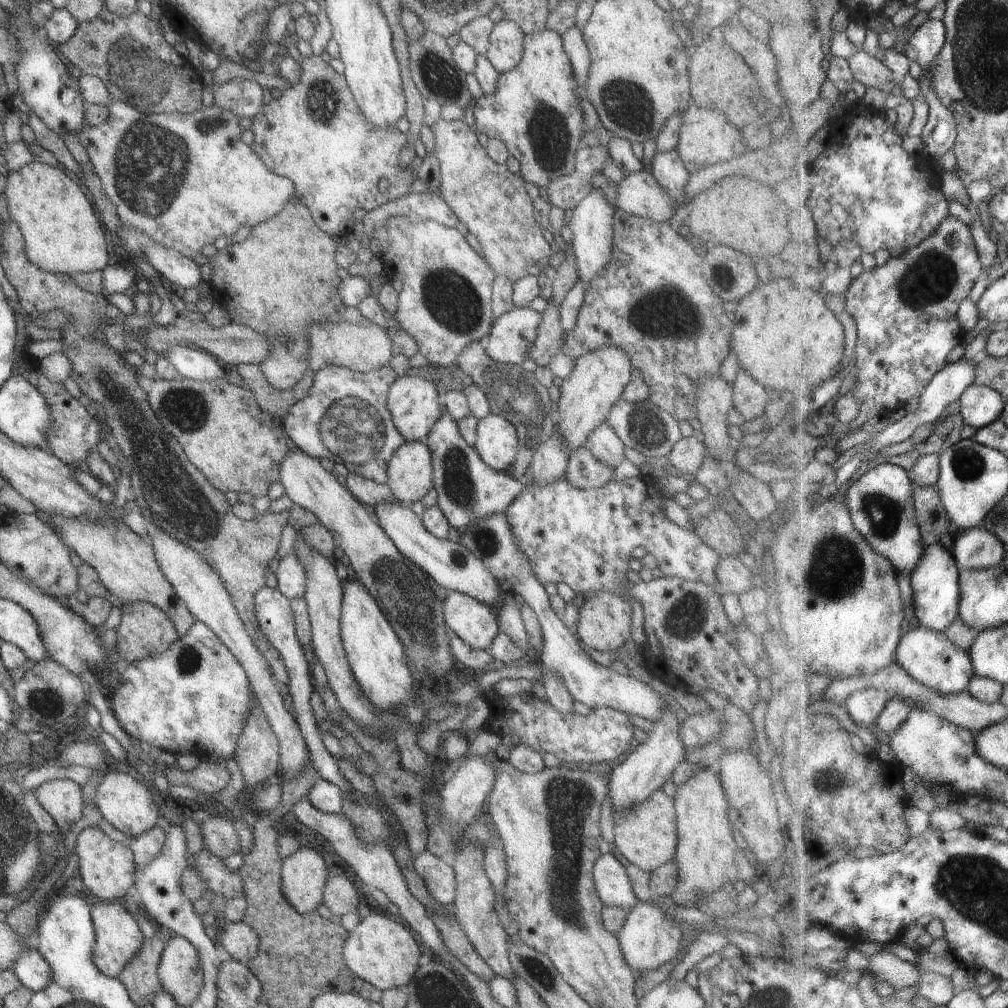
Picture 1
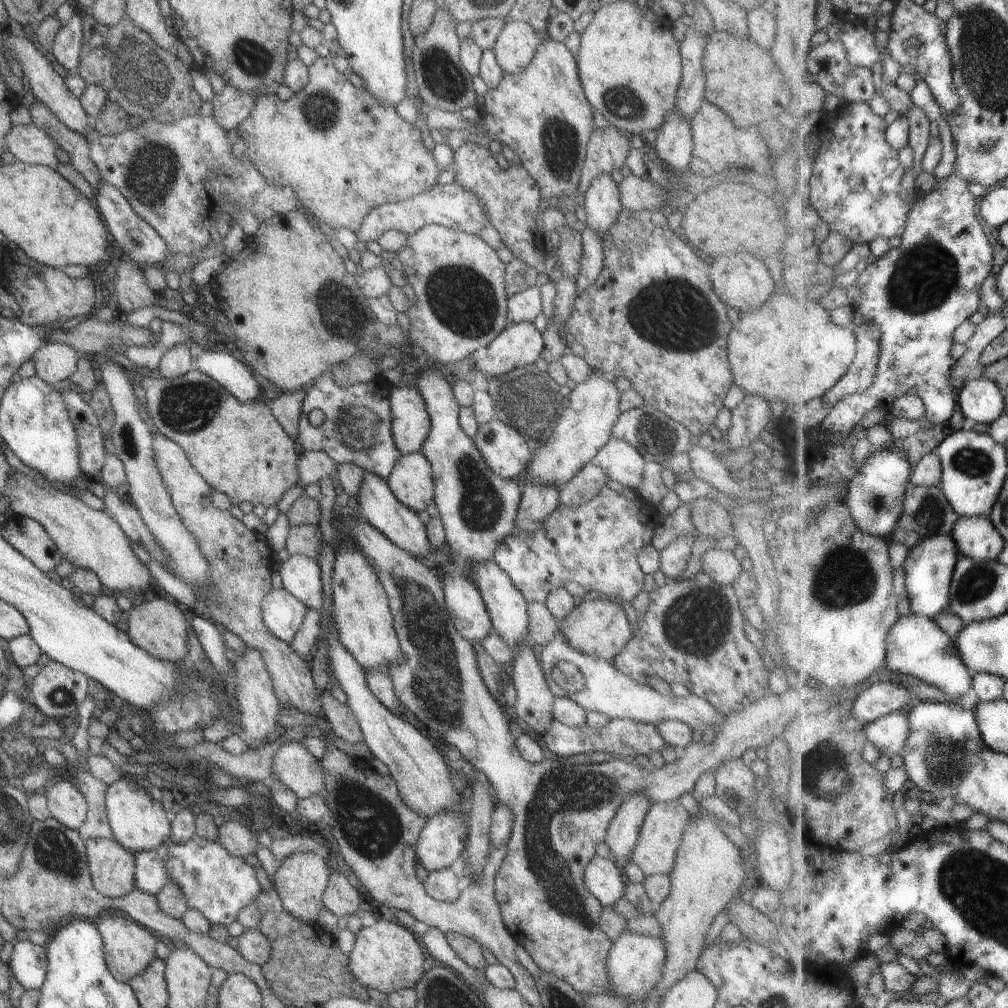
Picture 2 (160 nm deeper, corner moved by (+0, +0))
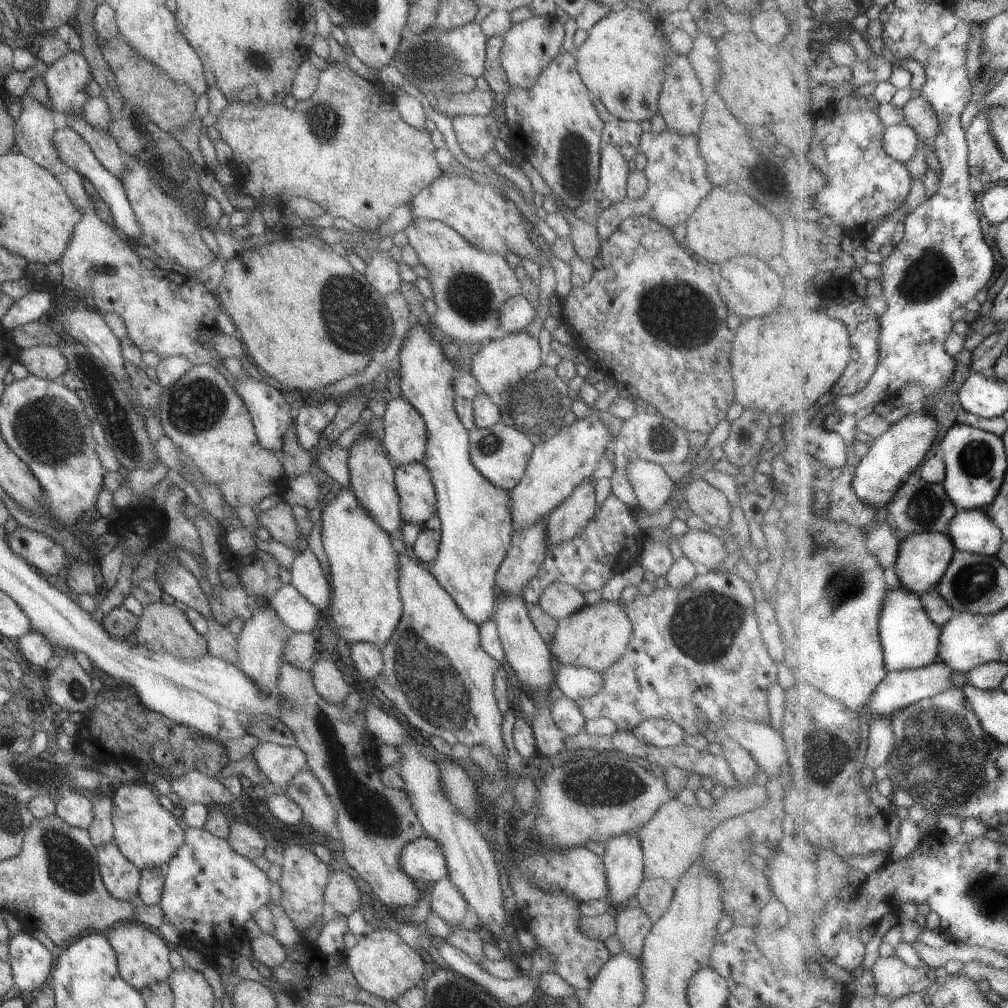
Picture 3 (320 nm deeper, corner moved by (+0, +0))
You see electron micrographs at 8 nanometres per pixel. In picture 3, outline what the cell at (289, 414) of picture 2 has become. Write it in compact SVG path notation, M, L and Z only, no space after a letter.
M293 423L286 429L282 440L282 456L280 458L285 480L293 480L299 475L307 475L312 465L309 452L304 451L294 438Z

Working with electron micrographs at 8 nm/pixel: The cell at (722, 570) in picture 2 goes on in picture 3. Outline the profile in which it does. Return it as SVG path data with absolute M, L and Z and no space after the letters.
M688 529L676 536L682 556L694 564L702 564L709 570L714 570L717 564L728 554L721 537L709 531Z

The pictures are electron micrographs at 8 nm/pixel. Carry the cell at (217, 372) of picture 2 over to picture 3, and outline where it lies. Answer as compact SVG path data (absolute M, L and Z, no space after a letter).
M248 374L246 378L234 379L234 391L248 408L257 442L280 460L284 432L293 422L291 407L281 393L266 382L250 378Z

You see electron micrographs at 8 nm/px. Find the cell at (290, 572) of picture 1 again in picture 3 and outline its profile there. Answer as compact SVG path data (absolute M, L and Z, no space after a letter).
M309 549L296 553L289 566L290 585L320 612L330 604L330 586L317 558Z

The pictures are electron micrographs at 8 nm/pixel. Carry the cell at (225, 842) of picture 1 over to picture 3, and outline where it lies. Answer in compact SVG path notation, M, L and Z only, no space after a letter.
M232 821L226 838L227 844L233 852L253 861L258 856L263 856L263 850L267 847L265 840L258 831L243 823Z

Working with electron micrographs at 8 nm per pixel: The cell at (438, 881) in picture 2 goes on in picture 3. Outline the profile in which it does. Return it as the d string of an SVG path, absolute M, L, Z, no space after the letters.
M446 876L430 885L429 900L431 913L439 916L452 929L459 927L465 916L466 902Z

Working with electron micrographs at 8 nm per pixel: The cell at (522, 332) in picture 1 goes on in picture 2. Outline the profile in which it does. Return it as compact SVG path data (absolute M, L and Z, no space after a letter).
M511 323L489 344L483 358L474 364L477 375L493 379L513 369L533 365L543 346L542 334L533 323Z

